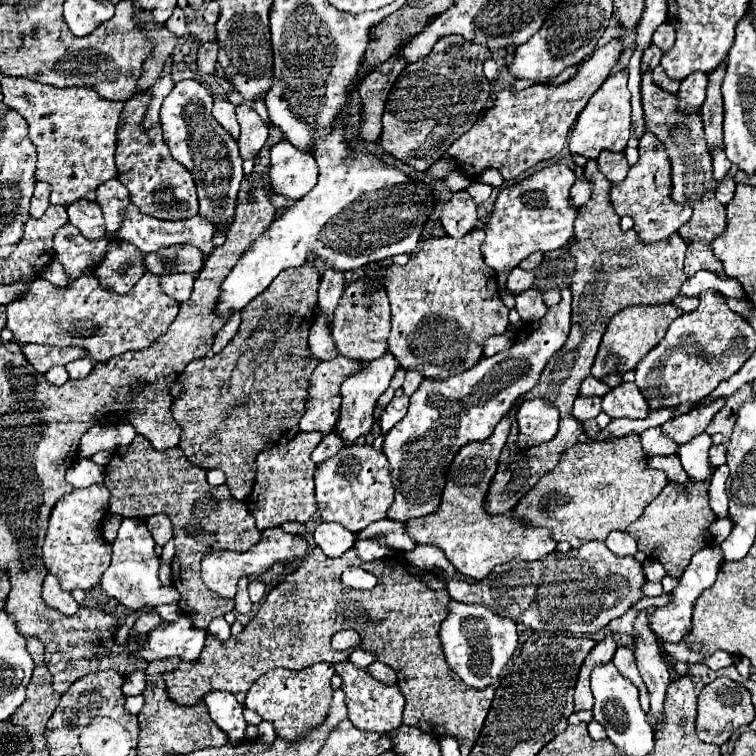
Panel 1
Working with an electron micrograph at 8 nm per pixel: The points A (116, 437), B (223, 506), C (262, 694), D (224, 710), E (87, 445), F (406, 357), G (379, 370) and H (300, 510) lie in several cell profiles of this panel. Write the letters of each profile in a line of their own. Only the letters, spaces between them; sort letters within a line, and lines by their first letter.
A E
B
C
D
F
G
H

